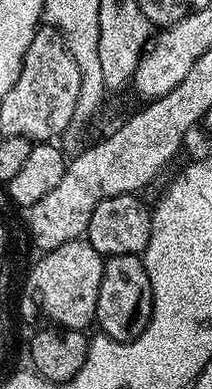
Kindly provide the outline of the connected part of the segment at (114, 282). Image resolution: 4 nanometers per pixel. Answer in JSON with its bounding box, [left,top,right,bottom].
[95,255,152,341]

